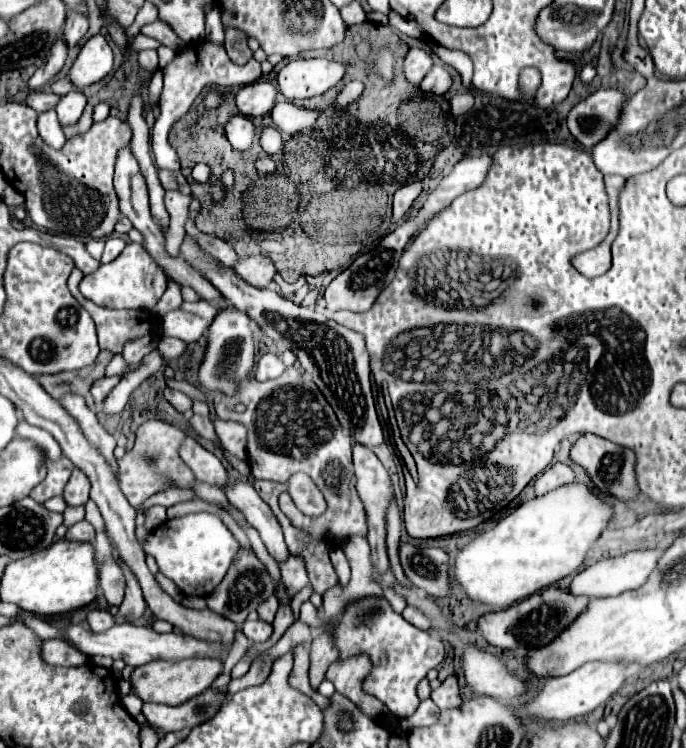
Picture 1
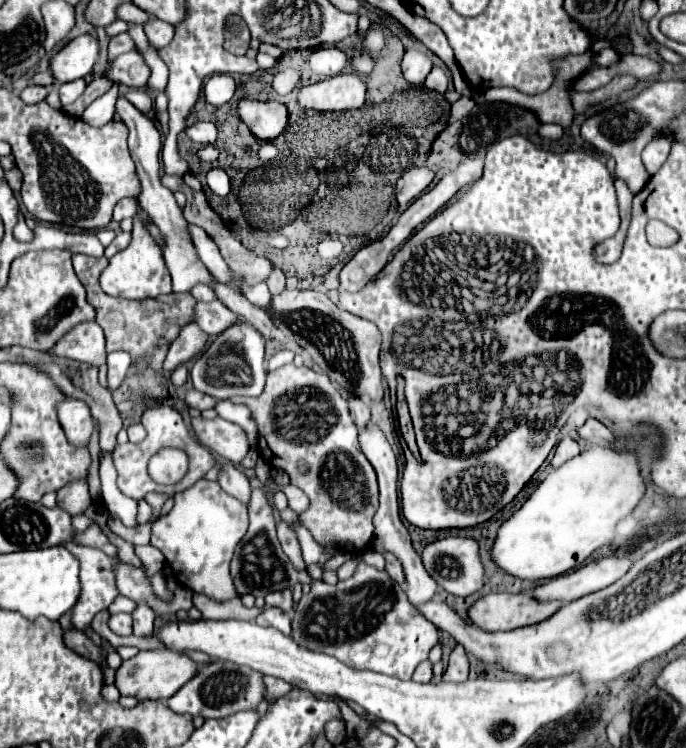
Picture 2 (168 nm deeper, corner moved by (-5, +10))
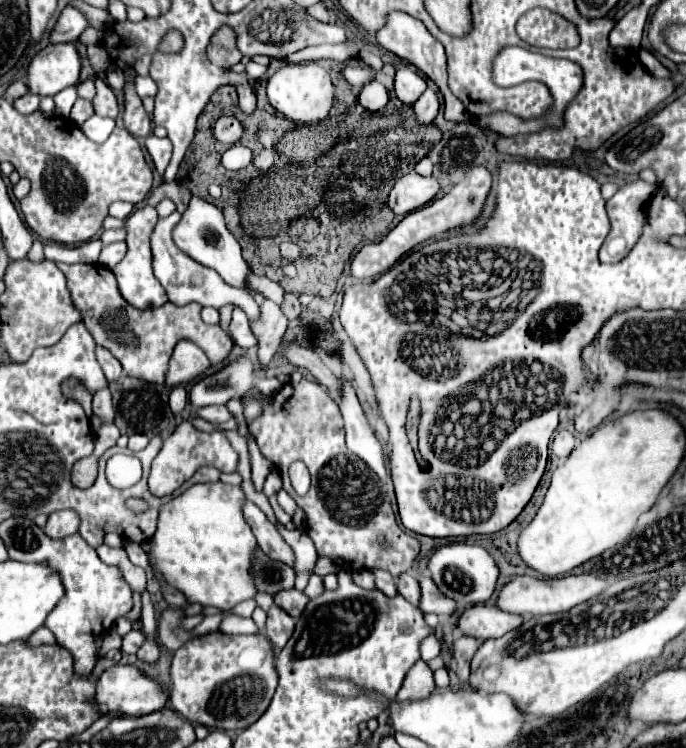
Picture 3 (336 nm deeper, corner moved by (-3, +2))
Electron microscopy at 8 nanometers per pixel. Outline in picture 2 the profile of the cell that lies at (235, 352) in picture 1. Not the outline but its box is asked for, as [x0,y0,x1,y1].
[190,322,266,400]

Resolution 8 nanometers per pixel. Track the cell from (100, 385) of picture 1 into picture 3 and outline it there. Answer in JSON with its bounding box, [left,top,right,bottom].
[98,346,122,382]

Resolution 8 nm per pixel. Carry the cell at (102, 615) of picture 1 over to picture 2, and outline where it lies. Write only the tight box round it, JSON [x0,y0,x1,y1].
[110,614,132,636]

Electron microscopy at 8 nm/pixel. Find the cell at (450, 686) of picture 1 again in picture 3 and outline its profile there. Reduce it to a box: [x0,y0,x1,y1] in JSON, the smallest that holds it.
[452,636,480,684]

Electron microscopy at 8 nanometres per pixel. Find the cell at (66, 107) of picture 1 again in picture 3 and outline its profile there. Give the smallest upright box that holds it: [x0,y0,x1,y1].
[54,88,78,118]

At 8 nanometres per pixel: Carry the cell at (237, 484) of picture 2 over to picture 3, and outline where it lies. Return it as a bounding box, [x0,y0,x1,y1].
[242,500,294,564]

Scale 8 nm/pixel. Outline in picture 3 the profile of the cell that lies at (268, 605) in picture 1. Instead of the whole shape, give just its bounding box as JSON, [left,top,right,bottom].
[274,590,308,618]

